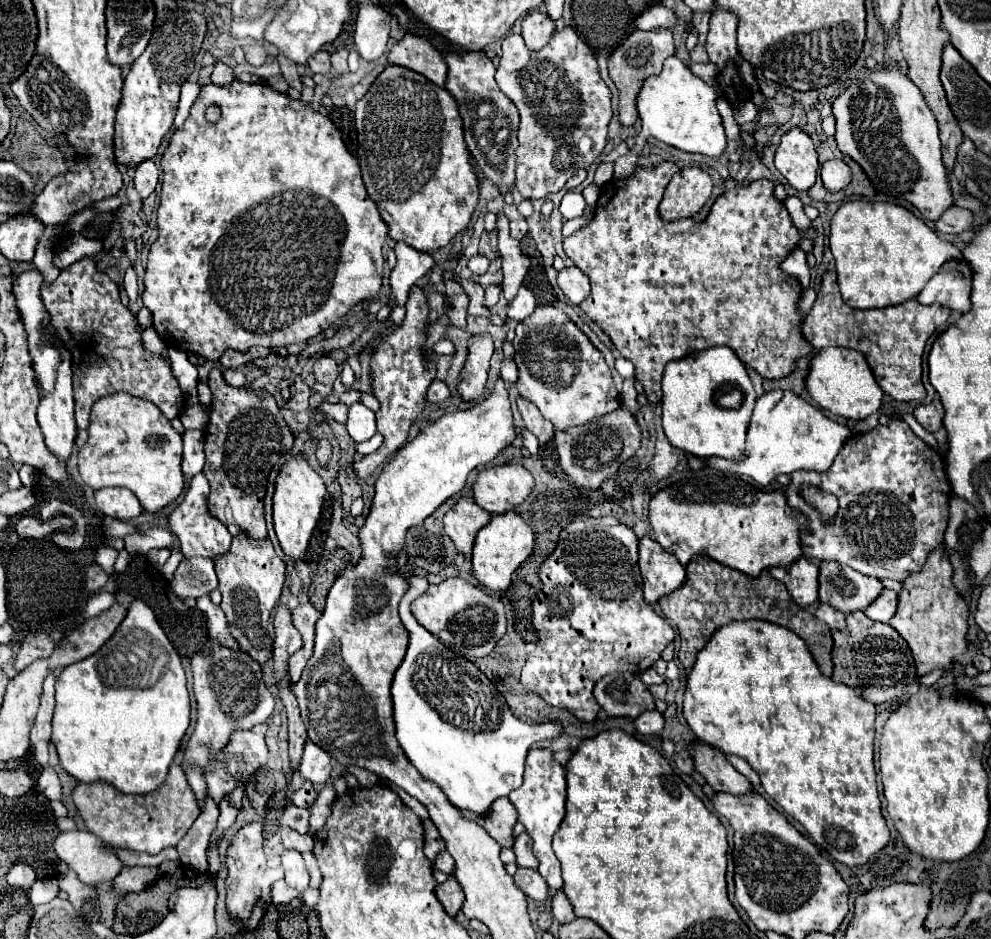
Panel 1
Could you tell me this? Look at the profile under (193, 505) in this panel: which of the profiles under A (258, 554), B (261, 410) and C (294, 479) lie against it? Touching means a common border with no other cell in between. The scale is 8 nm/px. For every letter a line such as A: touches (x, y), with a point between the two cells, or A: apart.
A: touches (227, 552)
B: touches (211, 512)
C: apart

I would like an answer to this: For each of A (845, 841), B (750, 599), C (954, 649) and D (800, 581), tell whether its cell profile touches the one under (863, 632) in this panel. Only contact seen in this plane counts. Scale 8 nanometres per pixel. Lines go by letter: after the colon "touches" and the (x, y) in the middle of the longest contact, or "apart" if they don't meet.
A: touches (854, 688)
B: touches (831, 653)
C: touches (907, 645)
D: apart

